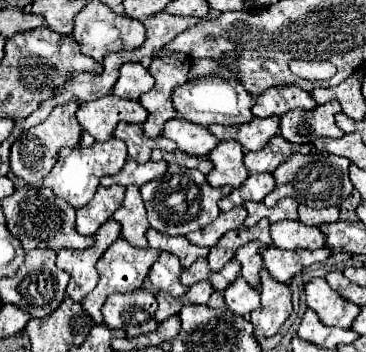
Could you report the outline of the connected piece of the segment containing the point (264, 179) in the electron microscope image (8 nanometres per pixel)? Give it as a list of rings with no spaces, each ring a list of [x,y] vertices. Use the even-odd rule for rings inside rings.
[[[252,174],[244,180],[244,184],[238,188],[242,200],[264,200],[264,196],[268,192],[272,192],[274,188],[274,176],[272,174]]]

